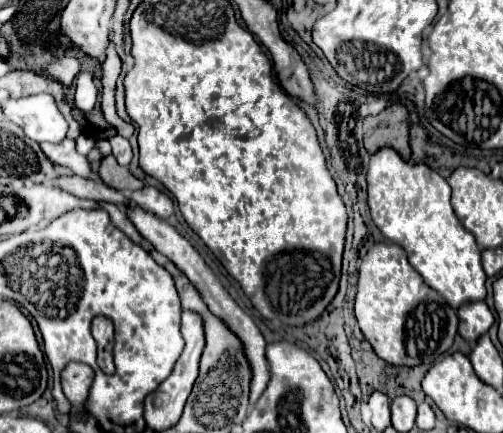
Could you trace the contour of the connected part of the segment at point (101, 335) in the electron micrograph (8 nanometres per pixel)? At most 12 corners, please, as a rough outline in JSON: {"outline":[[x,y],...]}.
{"outline":[[108,317],[92,321],[98,365],[114,373],[114,325]]}

